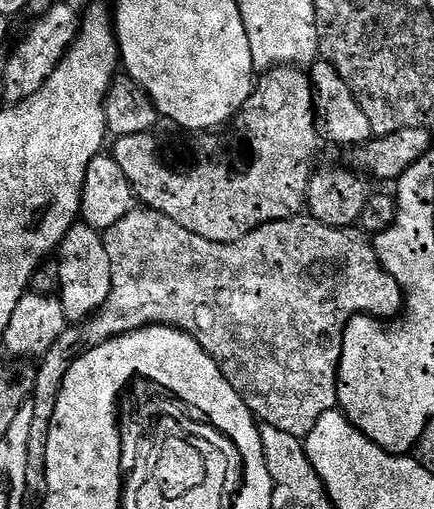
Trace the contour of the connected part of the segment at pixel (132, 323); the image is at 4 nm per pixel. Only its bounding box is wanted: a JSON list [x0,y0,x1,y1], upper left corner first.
[25,208,405,492]

